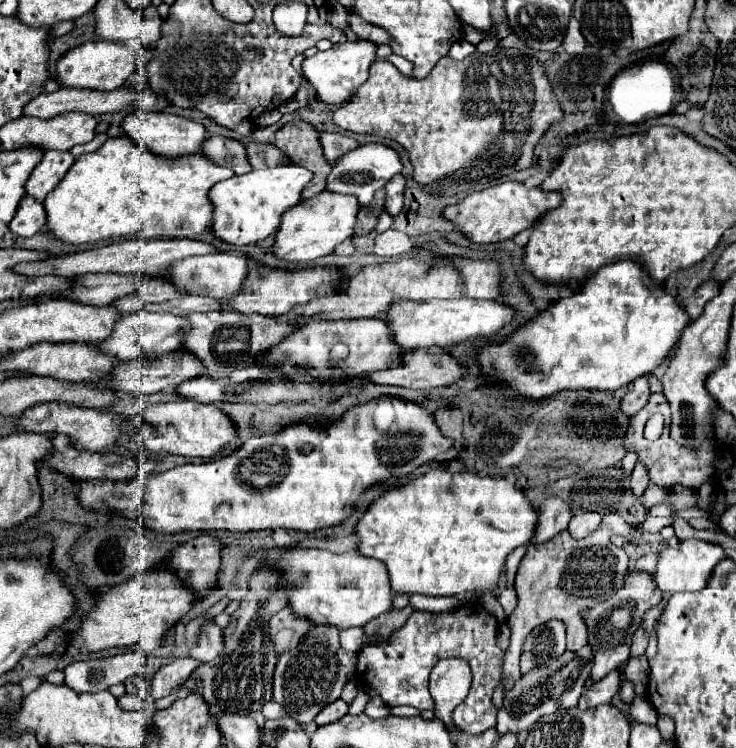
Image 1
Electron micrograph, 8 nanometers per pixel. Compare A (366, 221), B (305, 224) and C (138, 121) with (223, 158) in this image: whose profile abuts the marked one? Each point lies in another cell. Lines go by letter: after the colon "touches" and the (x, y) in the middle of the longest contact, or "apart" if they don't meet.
A: apart
B: apart
C: touches (203, 142)

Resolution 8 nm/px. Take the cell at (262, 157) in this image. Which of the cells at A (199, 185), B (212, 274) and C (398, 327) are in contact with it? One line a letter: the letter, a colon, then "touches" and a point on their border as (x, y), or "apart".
A: apart
B: apart
C: apart

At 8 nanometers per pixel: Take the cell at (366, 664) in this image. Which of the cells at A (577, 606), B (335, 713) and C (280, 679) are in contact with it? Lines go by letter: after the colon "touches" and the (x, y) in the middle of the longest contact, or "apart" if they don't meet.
A: touches (501, 667)
B: apart
C: touches (356, 666)

